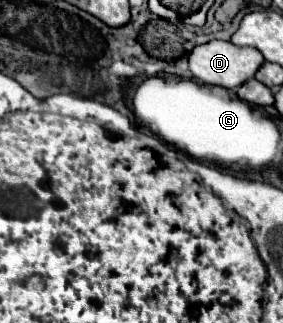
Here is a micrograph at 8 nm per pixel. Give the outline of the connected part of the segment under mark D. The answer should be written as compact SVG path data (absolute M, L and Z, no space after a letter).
M208 41L204 45L194 47L188 61L190 61L192 75L200 83L218 85L218 87L226 87L226 89L236 89L236 87L240 87L242 83L246 83L248 79L254 77L258 67L264 63L264 57L256 49L250 49L250 47L242 49L242 47L232 45L230 41Z

